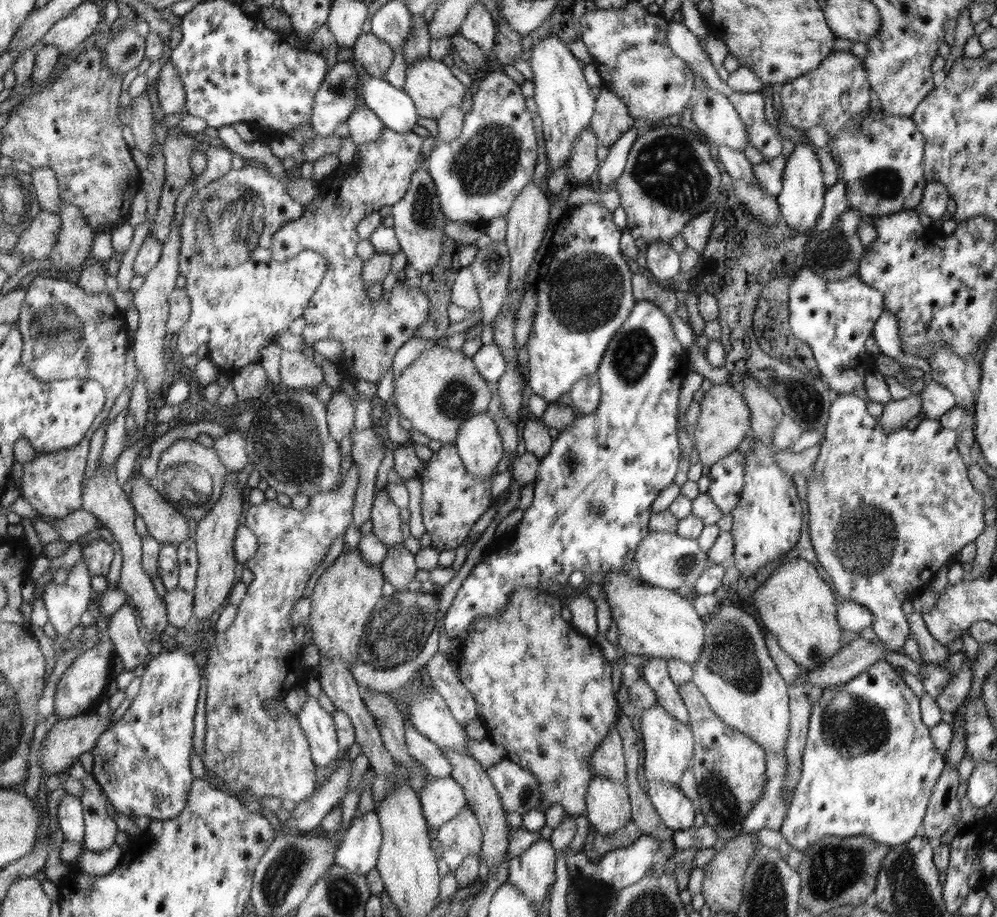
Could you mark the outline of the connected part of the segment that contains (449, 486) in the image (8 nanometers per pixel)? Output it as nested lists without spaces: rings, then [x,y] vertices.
[[[442,444],[441,448],[433,453],[433,457],[426,462],[424,474],[418,477],[422,483],[422,518],[424,519],[424,526],[426,532],[432,537],[432,545],[436,550],[442,552],[443,550],[454,550],[466,541],[466,537],[470,534],[472,526],[476,524],[483,514],[492,508],[491,488],[494,476],[498,472],[492,473],[490,477],[472,477],[466,467],[464,467],[464,460],[460,457],[457,448],[453,444]]]

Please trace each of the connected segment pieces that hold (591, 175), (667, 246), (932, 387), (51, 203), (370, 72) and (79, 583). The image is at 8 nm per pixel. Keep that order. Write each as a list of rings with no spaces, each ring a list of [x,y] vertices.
[[[591,127],[584,128],[580,137],[575,140],[568,170],[576,185],[590,185],[597,175],[599,166],[596,157],[598,140]]]
[[[649,243],[645,254],[647,273],[655,281],[670,280],[681,272],[680,255],[670,243]]]
[[[930,378],[926,379],[925,388],[918,393],[921,394],[921,412],[924,414],[924,419],[939,421],[944,413],[957,404],[952,391]]]
[[[33,168],[30,174],[41,210],[59,213],[59,182],[51,168]]]
[[[374,34],[361,35],[351,49],[358,66],[360,64],[360,68],[368,76],[384,78],[392,66],[393,49],[380,38],[374,37]]]
[[[83,556],[69,570],[67,581],[60,585],[53,581],[45,584],[41,600],[59,636],[68,636],[80,625],[80,617],[87,611],[94,594],[91,577]]]

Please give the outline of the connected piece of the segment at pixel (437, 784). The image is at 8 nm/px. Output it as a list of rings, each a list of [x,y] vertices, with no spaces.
[[[450,777],[427,779],[420,791],[424,816],[428,826],[437,831],[443,824],[455,818],[467,806],[463,785]]]

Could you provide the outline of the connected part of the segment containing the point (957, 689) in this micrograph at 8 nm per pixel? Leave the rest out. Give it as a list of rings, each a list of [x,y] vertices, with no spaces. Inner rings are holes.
[[[966,655],[961,668],[948,681],[942,694],[938,695],[938,698],[935,698],[936,704],[942,710],[948,710],[948,712],[956,710],[967,698],[968,692],[970,692],[972,678],[973,670],[971,669],[970,659]]]

